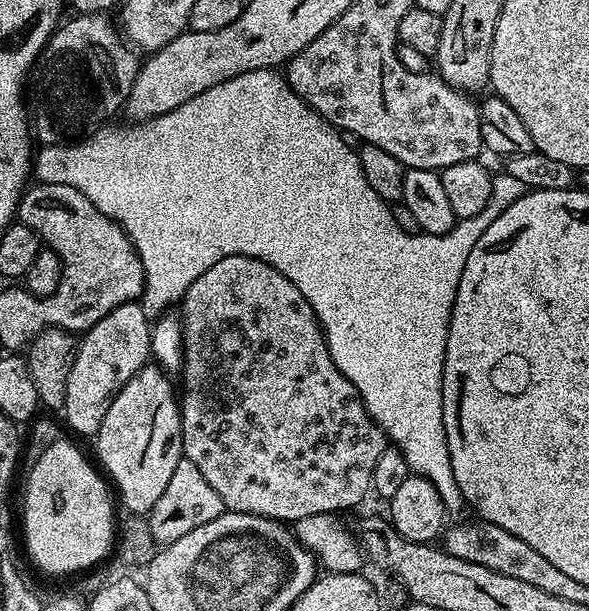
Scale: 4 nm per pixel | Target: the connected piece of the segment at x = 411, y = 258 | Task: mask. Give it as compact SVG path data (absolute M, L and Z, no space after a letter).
M256 69L243 75L235 75L235 79L227 79L199 95L195 99L187 99L183 107L175 107L163 115L153 117L150 121L130 124L130 129L124 129L117 123L109 123L98 127L80 141L63 145L41 145L33 154L32 176L42 185L47 183L67 183L67 187L75 187L75 191L83 191L103 215L114 217L123 227L125 234L131 239L139 259L143 263L145 276L145 290L141 293L139 304L143 315L147 315L150 323L162 316L171 306L180 302L184 297L187 287L207 271L207 267L215 267L219 259L227 259L231 255L244 255L254 257L279 271L311 303L321 324L321 331L325 335L325 342L331 351L331 359L343 375L359 391L365 409L373 416L377 426L385 432L386 438L403 455L410 470L418 477L426 477L439 491L446 510L450 514L457 513L466 508L463 491L459 491L459 483L455 483L455 471L451 471L451 451L447 451L447 435L443 427L443 363L447 351L447 331L451 323L451 311L455 303L455 291L459 291L459 279L463 279L463 267L467 267L467 255L471 255L471 247L491 227L491 223L515 199L519 199L527 192L527 187L519 179L514 179L510 173L498 172L493 177L491 185L491 199L487 199L487 207L479 211L474 217L462 217L453 226L450 233L431 235L430 233L405 233L399 223L395 223L390 202L384 201L377 194L375 187L367 183L367 175L363 175L363 167L357 158L358 150L352 149L343 136L342 130L336 129L323 117L317 116L312 107L289 88L288 80L281 77L280 72L273 69Z

